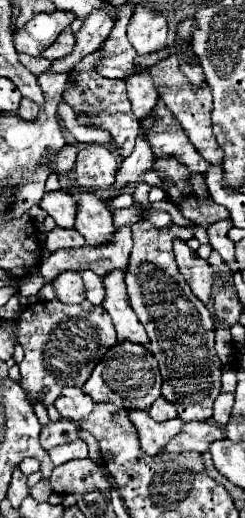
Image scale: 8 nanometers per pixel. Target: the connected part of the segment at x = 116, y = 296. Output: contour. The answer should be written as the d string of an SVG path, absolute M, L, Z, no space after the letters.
M111 270L101 278L103 288L105 288L105 300L103 308L109 312L113 326L117 330L119 340L131 340L131 342L141 342L147 346L147 334L139 318L135 316L127 292L125 292L125 282L123 282L123 270Z

